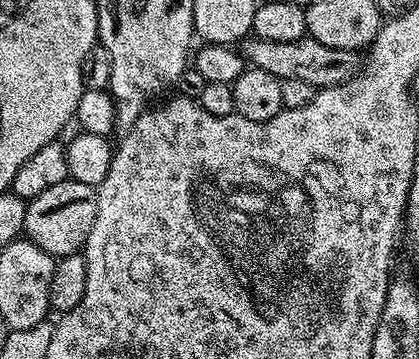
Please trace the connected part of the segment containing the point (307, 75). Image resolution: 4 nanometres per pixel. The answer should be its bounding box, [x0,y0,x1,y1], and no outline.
[241,35,361,89]

